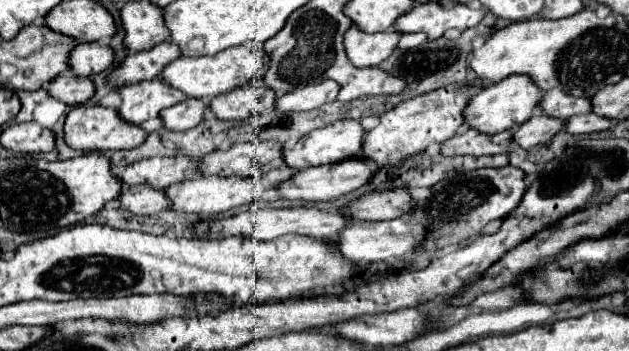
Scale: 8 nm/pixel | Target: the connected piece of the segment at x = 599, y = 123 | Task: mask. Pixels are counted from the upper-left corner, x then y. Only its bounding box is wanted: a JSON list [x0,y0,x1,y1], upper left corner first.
[566,113,612,135]

